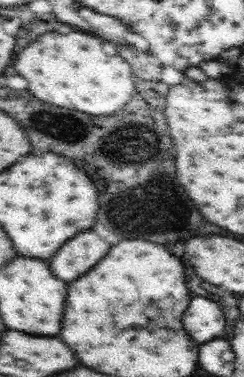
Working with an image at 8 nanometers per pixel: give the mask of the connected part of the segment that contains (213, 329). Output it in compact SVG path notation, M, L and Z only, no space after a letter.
M195 296L183 314L183 326L187 334L193 338L197 346L214 338L223 336L225 332L225 316L217 302Z

